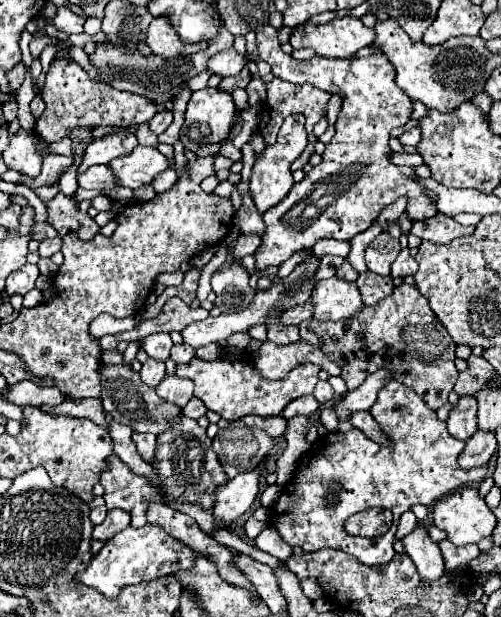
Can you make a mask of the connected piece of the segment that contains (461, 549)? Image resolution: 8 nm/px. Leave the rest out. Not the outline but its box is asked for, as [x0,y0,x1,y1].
[439,540,479,570]

